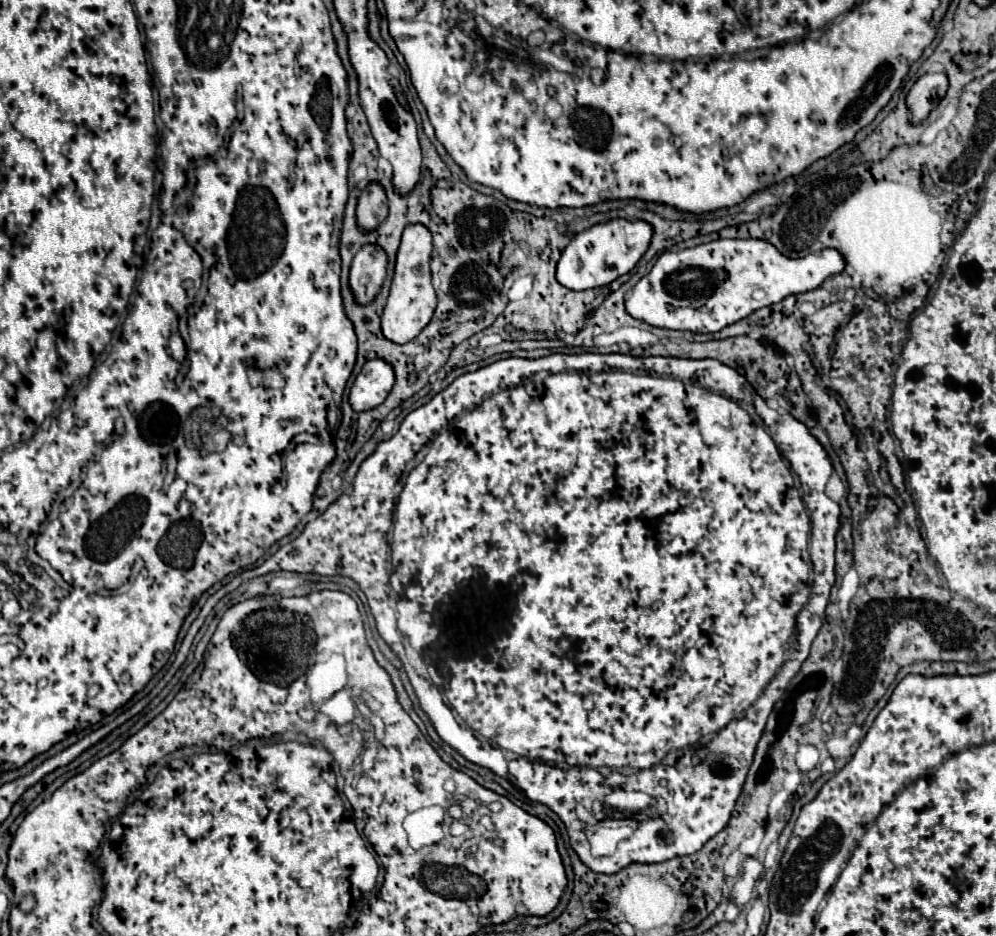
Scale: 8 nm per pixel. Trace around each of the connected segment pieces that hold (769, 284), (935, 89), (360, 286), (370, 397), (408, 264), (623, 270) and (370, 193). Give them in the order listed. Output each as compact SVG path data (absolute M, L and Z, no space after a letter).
M713 240L679 252L663 252L651 272L627 296L625 306L633 318L657 328L713 334L791 294L819 288L827 278L841 274L843 268L845 260L833 248L805 258L785 258L767 240Z
M945 72L923 74L907 94L911 122L913 124L923 122L929 116L929 112L937 106L937 102L941 102L945 92L947 92L947 74Z
M361 246L355 254L349 282L359 304L369 304L381 290L381 284L387 274L387 258L381 246Z
M381 358L369 360L363 366L361 374L355 378L349 394L349 402L353 410L363 412L363 410L377 408L381 402L385 402L387 394L393 388L393 382L395 382L395 374L389 362Z
M409 224L403 230L403 240L397 252L397 264L395 264L395 276L391 284L391 292L381 316L381 330L387 340L397 342L397 344L407 344L411 342L431 320L435 306L437 306L437 296L435 288L431 284L431 252L433 252L433 240L431 232L421 226L421 224Z
M615 218L603 224L595 224L589 230L577 234L569 246L563 250L557 264L557 280L569 290L587 290L611 284L615 278L627 274L647 252L653 236L653 226L645 220L629 222L625 218Z
M379 182L363 188L357 204L357 222L363 230L377 228L387 218L387 194Z

